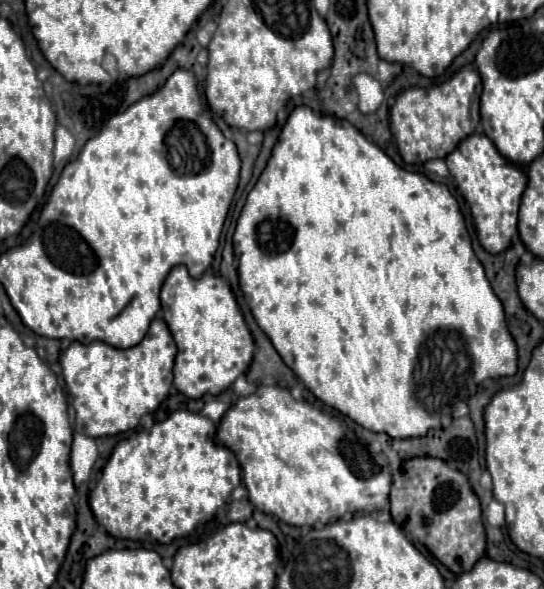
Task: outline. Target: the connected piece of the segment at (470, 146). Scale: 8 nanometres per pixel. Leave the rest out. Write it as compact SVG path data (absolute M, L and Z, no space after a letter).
M471 133L463 141L459 141L459 145L445 157L445 163L449 167L449 173L457 181L459 191L471 205L479 243L489 253L501 253L503 249L507 249L511 237L517 233L517 211L527 183L525 173L503 159L483 133Z

